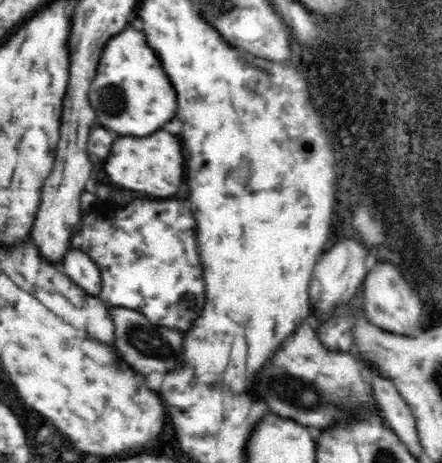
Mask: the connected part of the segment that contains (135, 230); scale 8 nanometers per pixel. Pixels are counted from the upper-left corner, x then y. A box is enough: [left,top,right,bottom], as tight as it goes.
[71,199,206,331]

